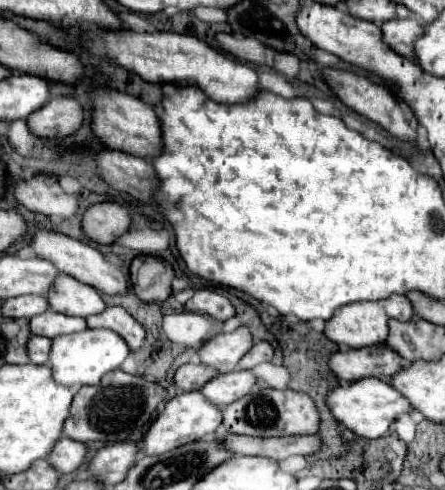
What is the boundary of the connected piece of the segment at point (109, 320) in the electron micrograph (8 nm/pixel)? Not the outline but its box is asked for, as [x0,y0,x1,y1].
[87,307,147,351]

